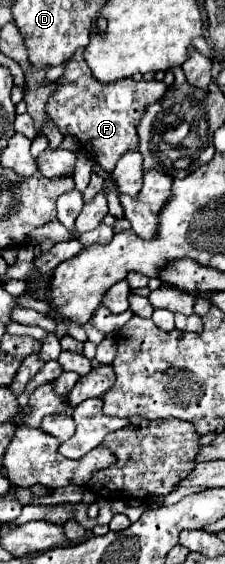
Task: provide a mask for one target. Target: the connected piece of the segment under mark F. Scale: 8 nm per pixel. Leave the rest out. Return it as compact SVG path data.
M78 49L66 63L64 75L58 79L54 93L46 103L46 113L52 117L62 135L72 135L80 141L80 147L102 167L106 173L112 173L116 161L126 151L136 151L138 133L136 125L140 123L148 105L156 103L166 91L168 85L162 81L134 81L120 79L114 83L100 83L92 77L84 57L84 49Z

